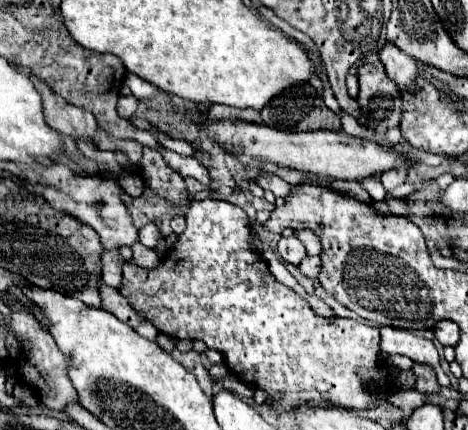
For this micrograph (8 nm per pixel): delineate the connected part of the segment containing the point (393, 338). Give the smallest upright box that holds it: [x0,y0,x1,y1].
[379,326,451,387]

